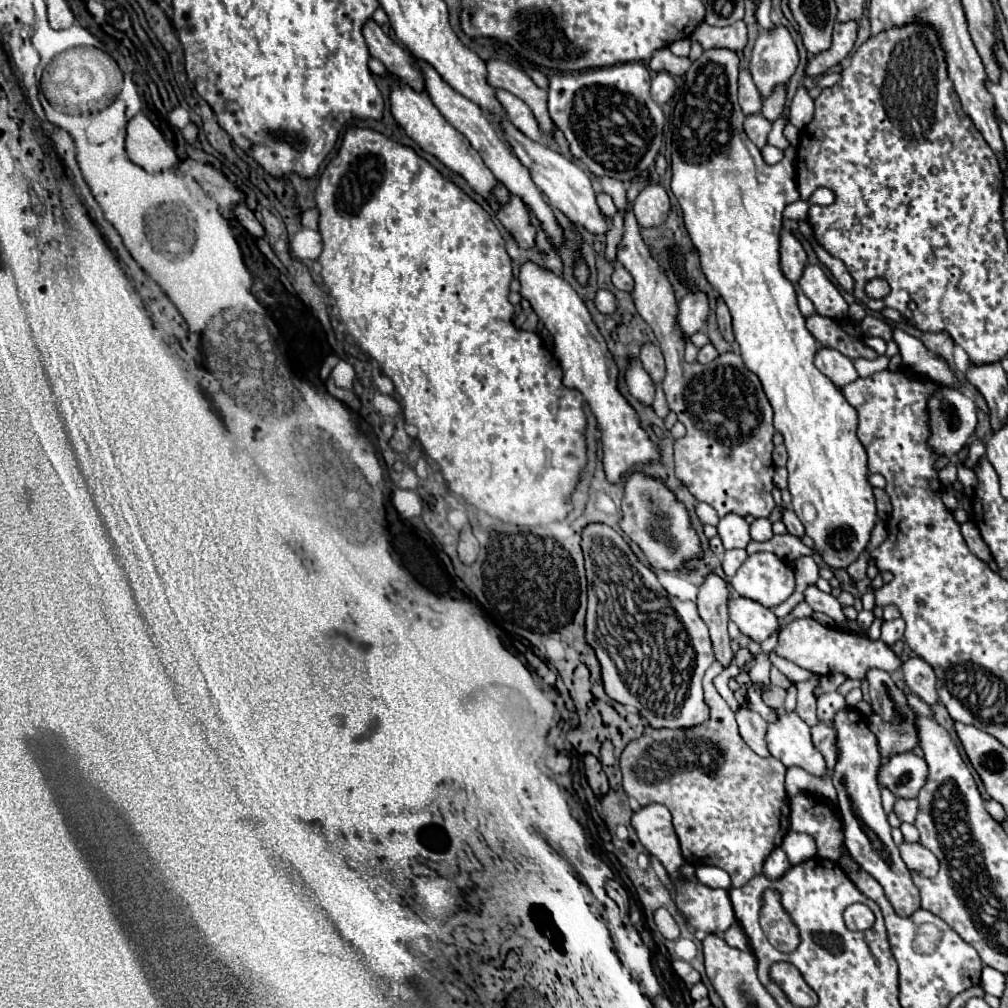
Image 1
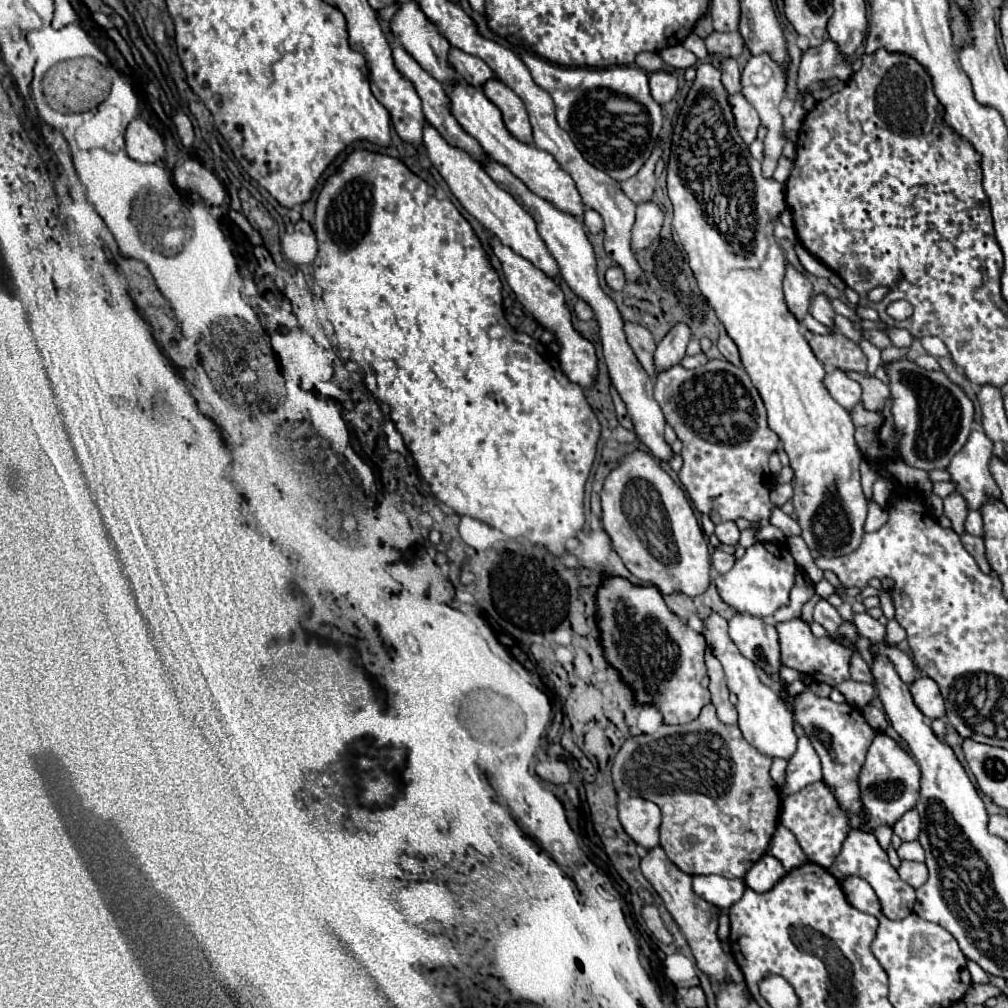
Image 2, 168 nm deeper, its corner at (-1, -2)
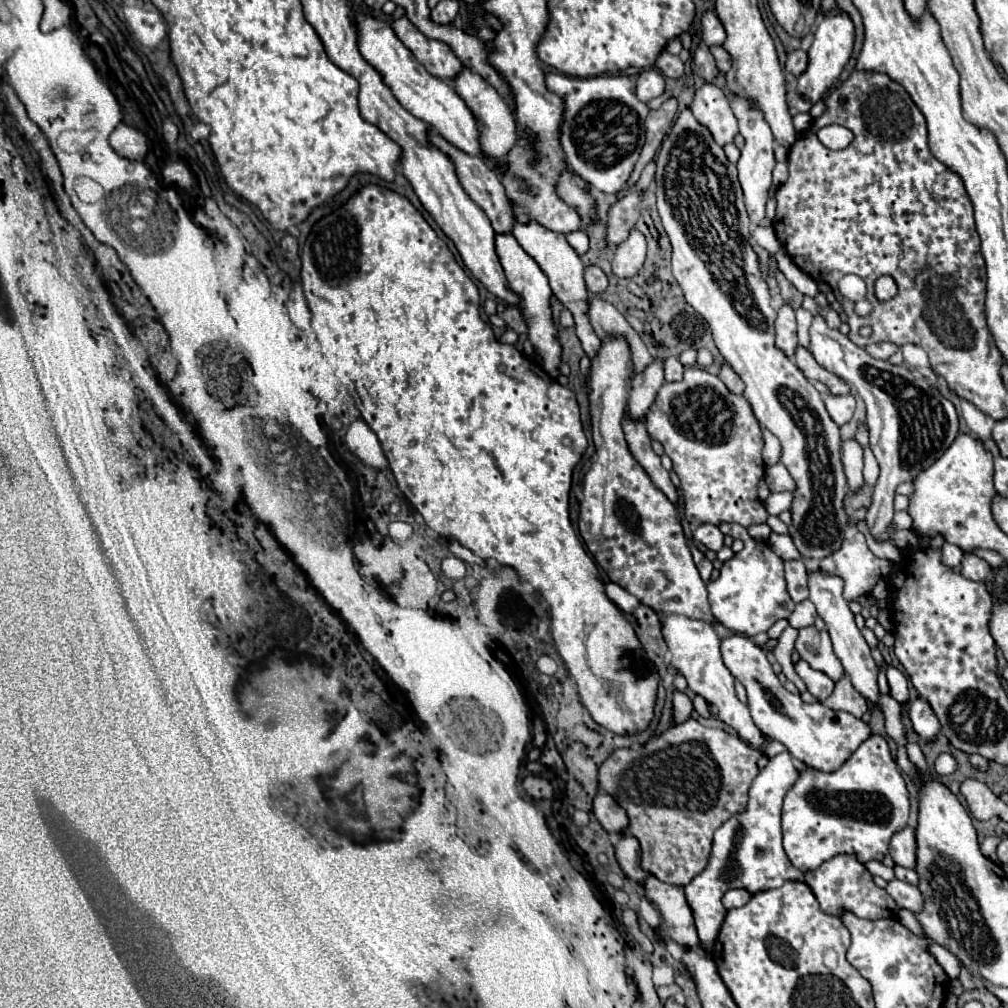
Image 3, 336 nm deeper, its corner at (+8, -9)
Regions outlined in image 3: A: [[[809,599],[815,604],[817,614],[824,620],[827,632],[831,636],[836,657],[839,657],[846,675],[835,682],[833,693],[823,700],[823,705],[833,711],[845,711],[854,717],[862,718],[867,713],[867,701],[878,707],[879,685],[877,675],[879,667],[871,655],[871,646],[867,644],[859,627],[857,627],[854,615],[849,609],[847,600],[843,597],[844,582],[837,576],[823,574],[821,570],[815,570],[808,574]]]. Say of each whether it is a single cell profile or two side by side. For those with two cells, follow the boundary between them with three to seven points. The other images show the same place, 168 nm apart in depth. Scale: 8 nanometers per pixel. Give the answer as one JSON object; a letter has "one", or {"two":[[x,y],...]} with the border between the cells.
{"A":{"two":[[846,673],[852,686],[866,701]]}}

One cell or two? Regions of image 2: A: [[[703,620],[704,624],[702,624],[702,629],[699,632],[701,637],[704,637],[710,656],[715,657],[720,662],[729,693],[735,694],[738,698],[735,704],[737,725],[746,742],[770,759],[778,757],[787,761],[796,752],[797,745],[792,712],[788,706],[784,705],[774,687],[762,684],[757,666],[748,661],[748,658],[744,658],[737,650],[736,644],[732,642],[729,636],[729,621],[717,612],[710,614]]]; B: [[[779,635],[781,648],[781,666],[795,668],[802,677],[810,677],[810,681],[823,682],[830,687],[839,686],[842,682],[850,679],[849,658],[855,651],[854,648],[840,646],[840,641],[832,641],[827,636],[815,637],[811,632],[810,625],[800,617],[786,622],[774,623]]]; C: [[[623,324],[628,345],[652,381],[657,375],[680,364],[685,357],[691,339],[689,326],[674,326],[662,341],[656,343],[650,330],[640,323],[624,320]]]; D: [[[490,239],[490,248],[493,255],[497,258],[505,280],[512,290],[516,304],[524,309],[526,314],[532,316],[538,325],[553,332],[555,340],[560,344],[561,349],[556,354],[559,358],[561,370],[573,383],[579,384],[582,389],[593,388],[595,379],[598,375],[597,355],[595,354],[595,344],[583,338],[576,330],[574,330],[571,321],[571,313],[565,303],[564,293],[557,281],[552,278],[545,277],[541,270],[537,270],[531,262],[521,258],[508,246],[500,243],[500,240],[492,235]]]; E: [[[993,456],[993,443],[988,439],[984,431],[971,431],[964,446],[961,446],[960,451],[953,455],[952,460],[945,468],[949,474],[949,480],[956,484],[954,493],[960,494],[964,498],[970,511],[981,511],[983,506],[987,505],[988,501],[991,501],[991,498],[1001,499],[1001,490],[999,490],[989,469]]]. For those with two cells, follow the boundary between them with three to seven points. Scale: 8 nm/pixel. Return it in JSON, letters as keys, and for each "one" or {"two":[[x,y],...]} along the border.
{"A":"one","B":"one","C":{"two":[[657,343],[652,354],[652,365],[657,374]]},"D":"one","E":"one"}

